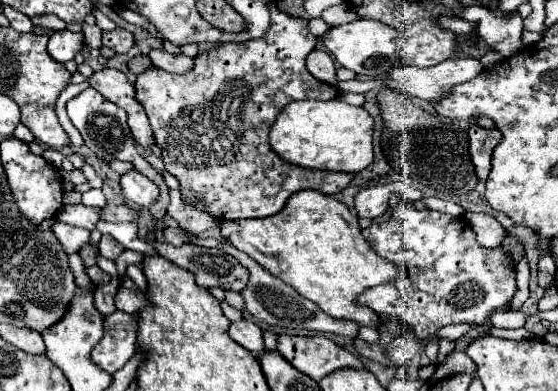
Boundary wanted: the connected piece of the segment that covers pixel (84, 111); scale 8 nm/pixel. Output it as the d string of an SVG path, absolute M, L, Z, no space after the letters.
M89 87L89 89L81 91L77 97L73 97L73 99L67 103L67 111L69 111L71 123L73 123L73 125L77 127L77 131L83 135L85 145L87 145L97 157L101 157L101 159L107 161L107 163L113 161L113 159L129 161L129 163L133 163L143 175L147 175L151 181L155 181L155 183L159 185L161 197L159 197L159 201L157 201L155 205L151 205L149 213L153 215L155 221L161 221L161 219L165 217L165 213L167 213L169 189L165 187L163 177L161 177L157 171L153 171L153 167L147 163L145 157L141 157L141 155L137 153L135 141L133 141L133 137L131 137L131 133L129 133L129 125L127 125L127 115L125 115L125 111L123 111L121 107L117 107L115 103L107 101L107 99L105 99L99 91L95 91L93 87Z

